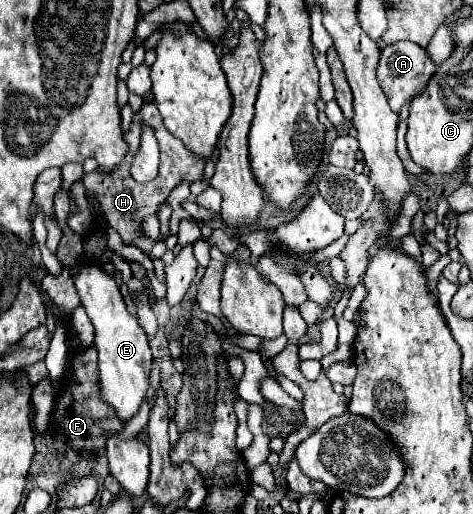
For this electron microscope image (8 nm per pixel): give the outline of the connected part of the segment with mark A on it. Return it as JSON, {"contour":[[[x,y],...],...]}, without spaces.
{"contour":[[[398,42],[398,44],[382,48],[382,56],[380,56],[380,64],[378,64],[378,82],[388,98],[390,108],[394,112],[400,112],[402,104],[412,94],[420,94],[424,90],[424,86],[428,84],[430,76],[436,70],[438,70],[438,66],[434,66],[434,62],[428,58],[426,50],[422,50],[420,46],[416,46],[412,42]]]}

